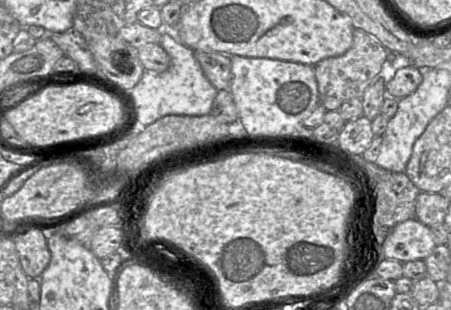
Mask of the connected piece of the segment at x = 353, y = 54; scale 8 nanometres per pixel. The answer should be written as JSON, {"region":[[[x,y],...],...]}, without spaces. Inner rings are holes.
{"region":[[[355,28],[353,43],[342,55],[321,60],[313,66],[318,85],[320,104],[326,110],[338,110],[348,99],[362,98],[366,88],[374,81],[386,60],[387,49],[374,36]]]}

